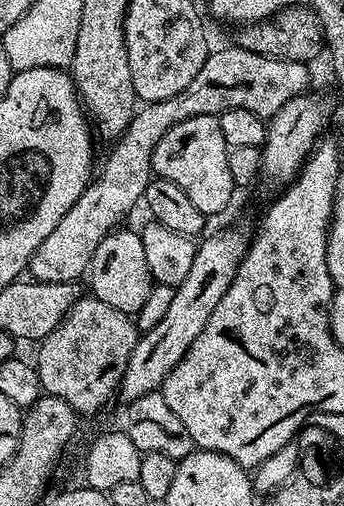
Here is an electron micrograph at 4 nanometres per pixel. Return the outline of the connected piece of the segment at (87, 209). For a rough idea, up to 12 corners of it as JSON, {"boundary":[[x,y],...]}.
{"boundary":[[232,45],[165,101],[140,106],[29,264],[74,283],[153,178],[175,123],[225,109],[270,120],[308,64]]}

